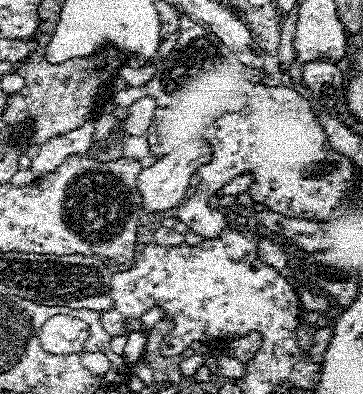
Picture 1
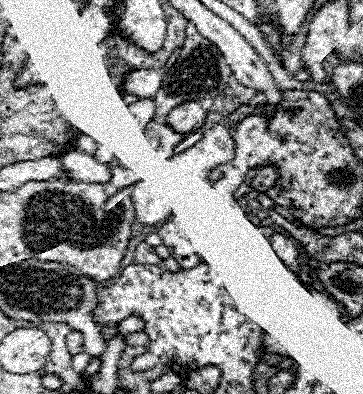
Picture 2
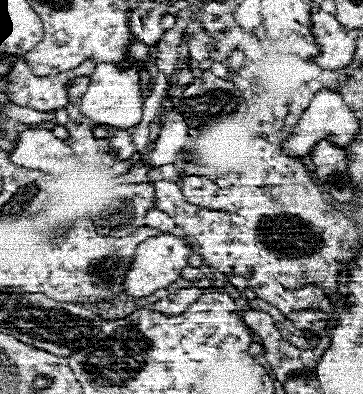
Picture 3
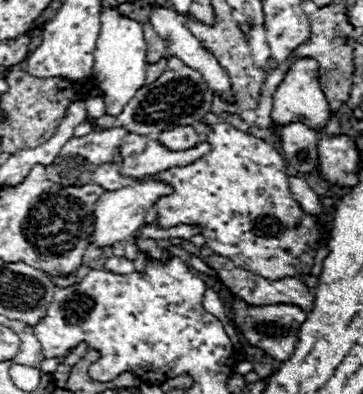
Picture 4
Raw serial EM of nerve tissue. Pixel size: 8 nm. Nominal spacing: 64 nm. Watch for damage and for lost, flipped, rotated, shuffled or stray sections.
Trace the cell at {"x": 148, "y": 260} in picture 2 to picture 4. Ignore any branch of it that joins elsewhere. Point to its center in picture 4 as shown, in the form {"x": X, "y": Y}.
{"x": 118, "y": 264}

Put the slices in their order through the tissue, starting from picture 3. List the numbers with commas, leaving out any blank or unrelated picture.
3, 4, 1, 2

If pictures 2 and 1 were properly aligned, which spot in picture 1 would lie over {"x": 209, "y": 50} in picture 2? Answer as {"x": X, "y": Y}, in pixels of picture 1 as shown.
{"x": 206, "y": 37}

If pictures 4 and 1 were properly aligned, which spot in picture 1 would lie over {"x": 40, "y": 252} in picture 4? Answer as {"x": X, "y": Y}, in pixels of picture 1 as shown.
{"x": 89, "y": 237}

